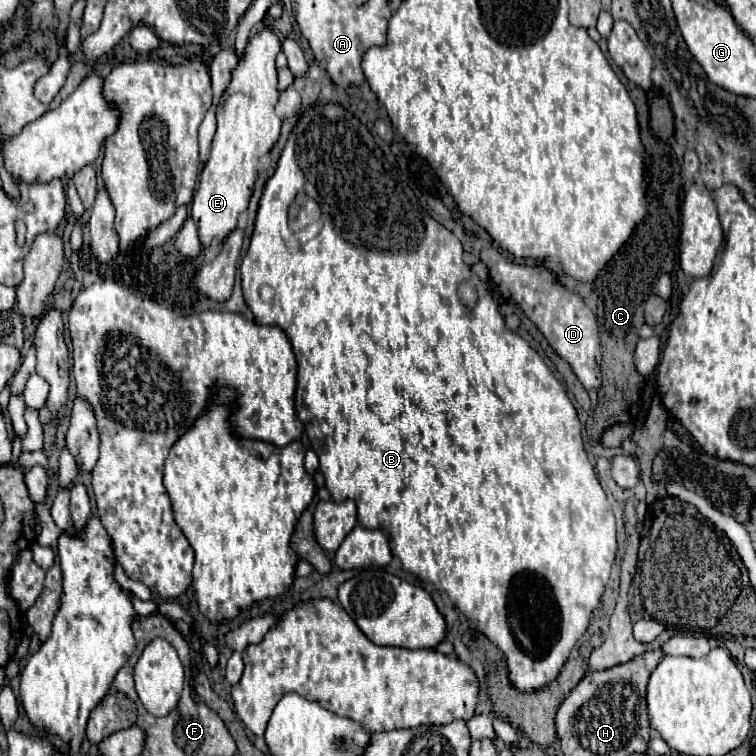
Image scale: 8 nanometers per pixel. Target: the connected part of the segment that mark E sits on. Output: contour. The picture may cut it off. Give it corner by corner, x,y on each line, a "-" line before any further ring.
263,29
249,39
245,59
233,71
231,83
217,105
217,131
213,137
211,157
201,173
199,189
193,195
191,219
197,225
199,241
205,249
213,239
221,243
237,227
237,217
247,209
257,179
259,157
265,155
279,137
281,119
275,115
277,69
275,57
281,51
279,37
271,29

